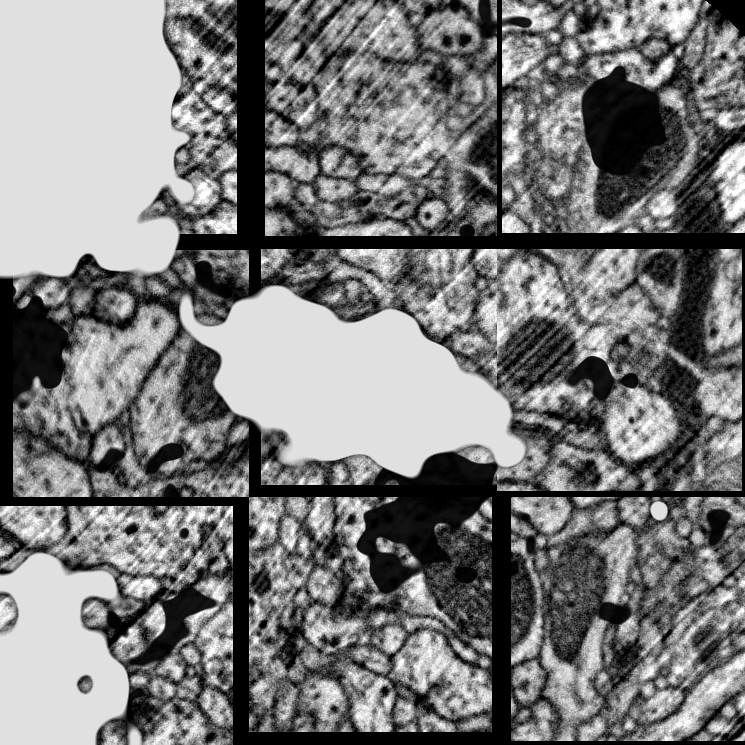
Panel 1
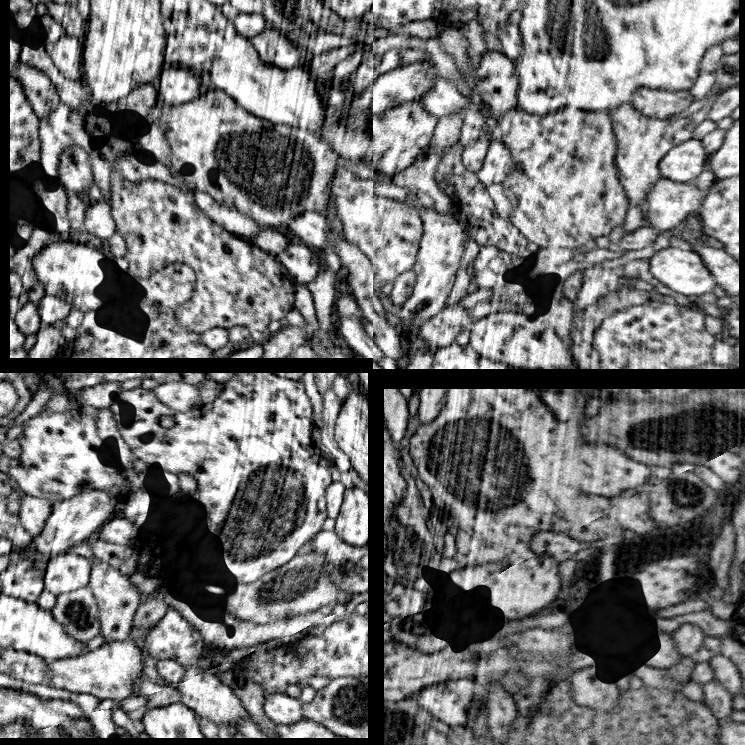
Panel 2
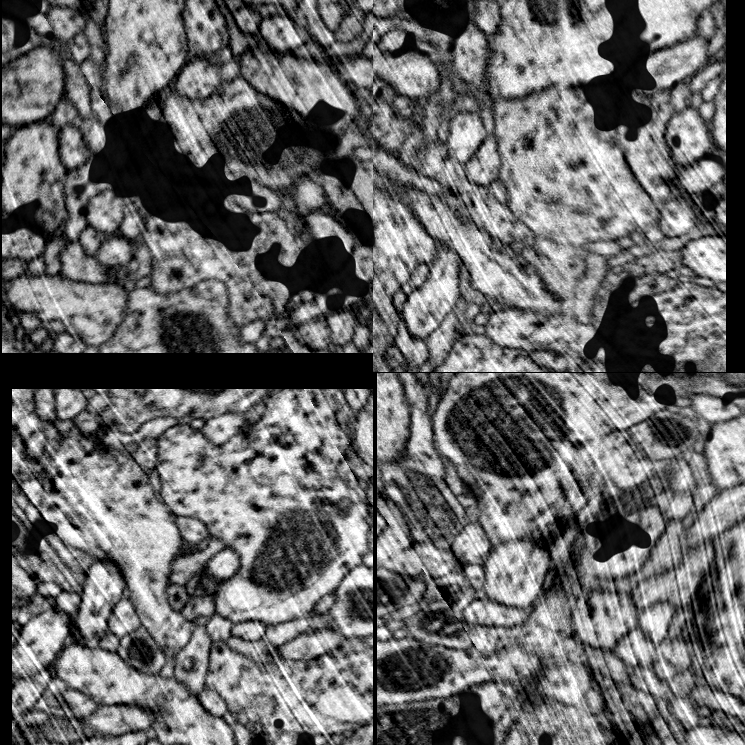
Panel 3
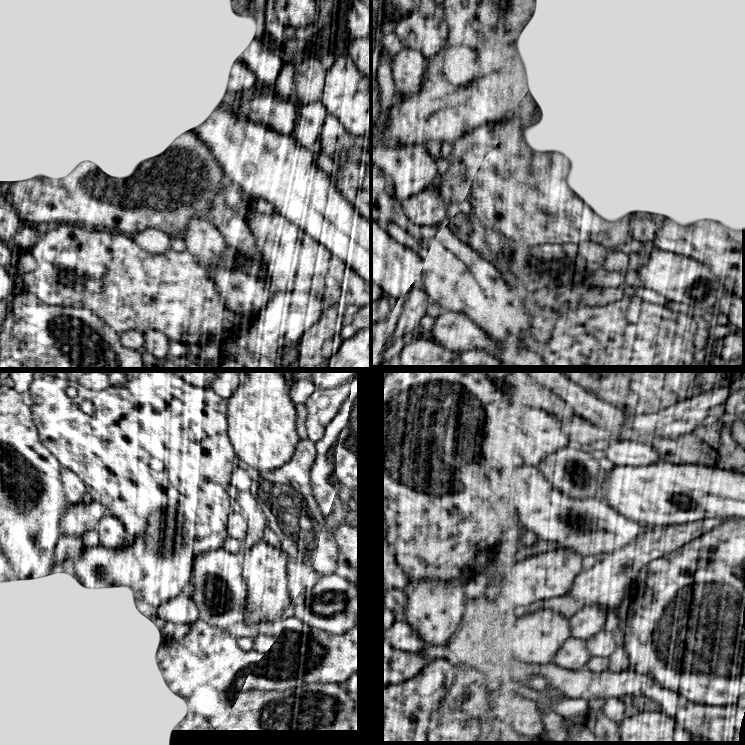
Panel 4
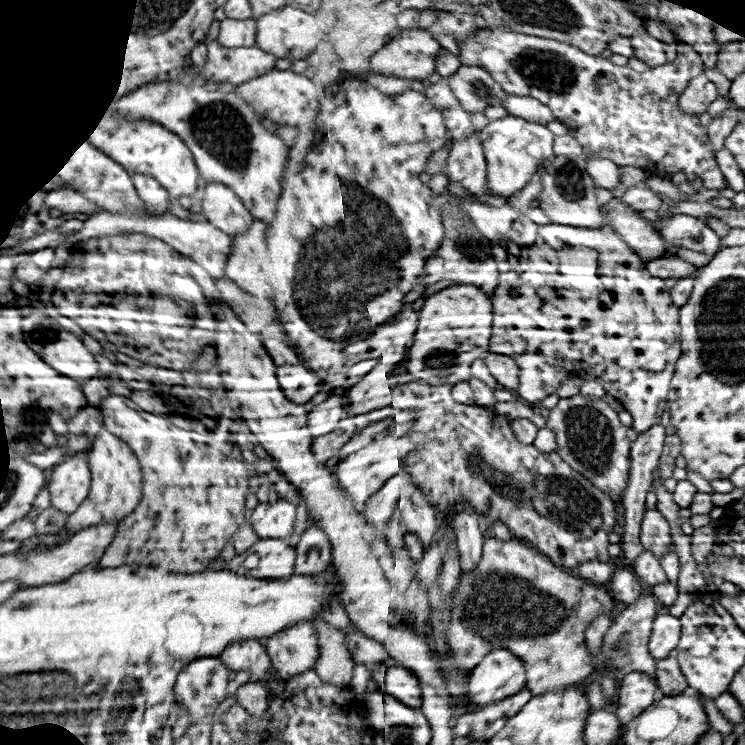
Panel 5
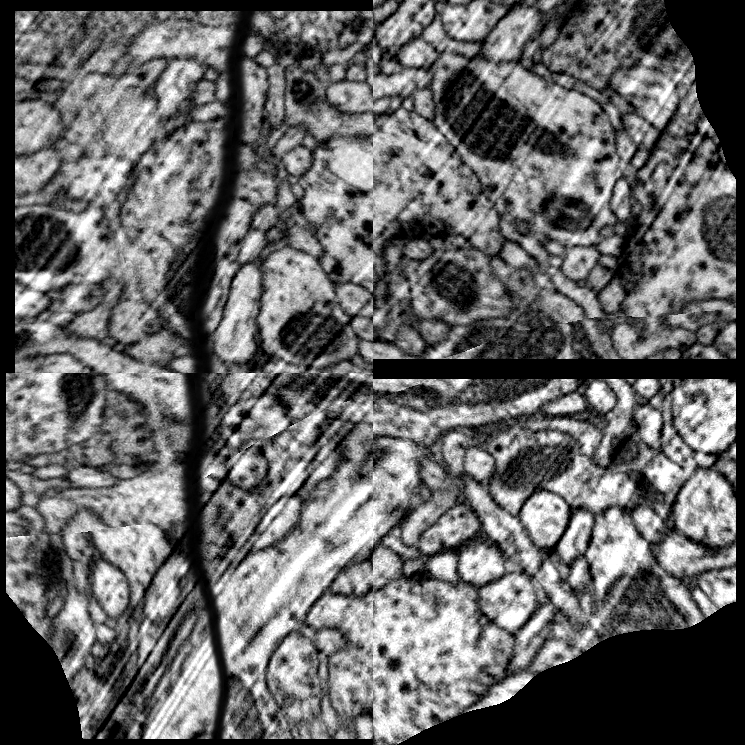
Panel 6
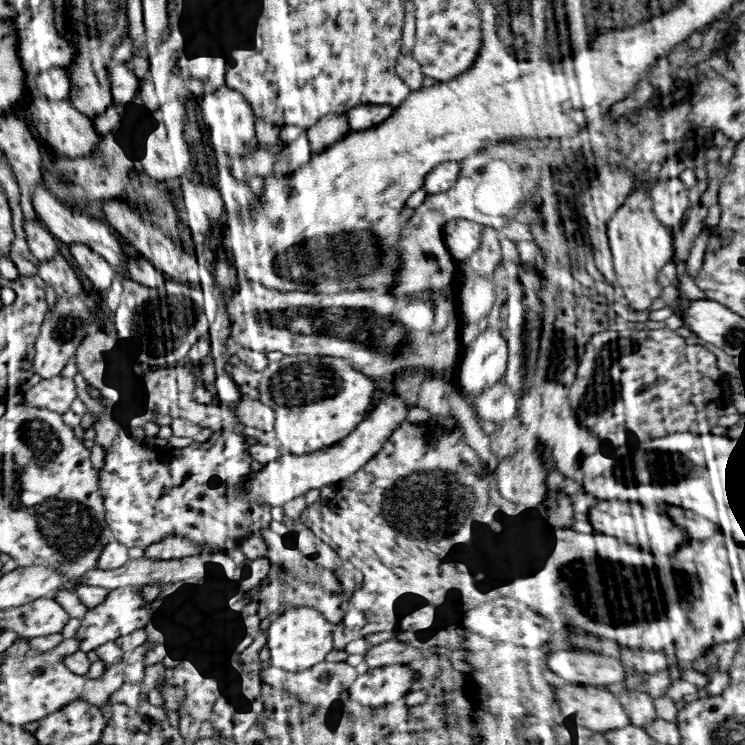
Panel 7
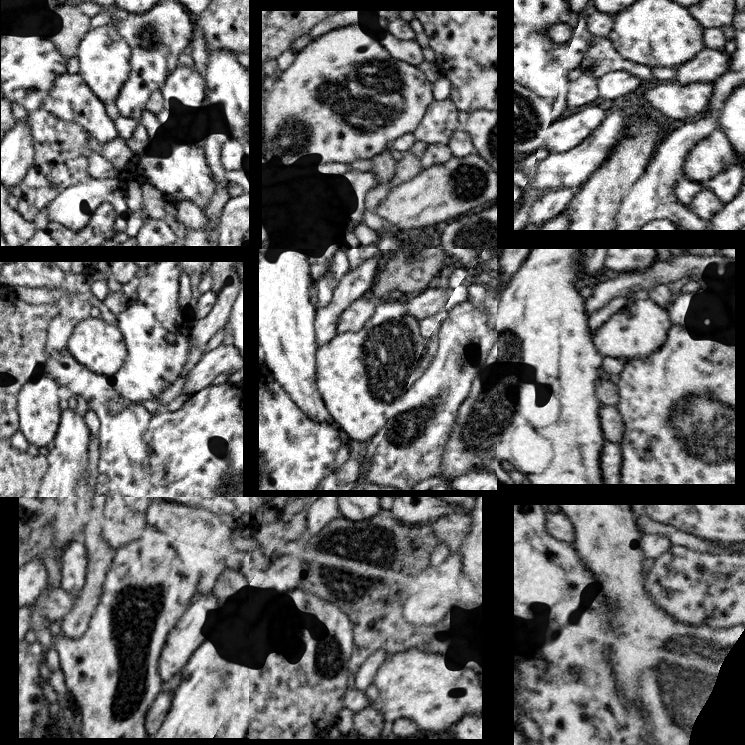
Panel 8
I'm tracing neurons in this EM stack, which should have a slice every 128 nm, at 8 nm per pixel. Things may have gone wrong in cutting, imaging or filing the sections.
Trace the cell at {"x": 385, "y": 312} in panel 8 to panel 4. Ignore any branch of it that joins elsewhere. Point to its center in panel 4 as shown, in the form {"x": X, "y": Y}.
{"x": 261, "y": 426}

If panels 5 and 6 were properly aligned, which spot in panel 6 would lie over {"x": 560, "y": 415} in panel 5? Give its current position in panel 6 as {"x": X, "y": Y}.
{"x": 425, "y": 290}

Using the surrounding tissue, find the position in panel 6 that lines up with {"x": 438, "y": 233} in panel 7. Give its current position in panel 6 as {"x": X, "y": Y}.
{"x": 270, "y": 459}

